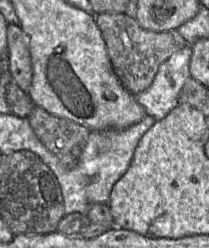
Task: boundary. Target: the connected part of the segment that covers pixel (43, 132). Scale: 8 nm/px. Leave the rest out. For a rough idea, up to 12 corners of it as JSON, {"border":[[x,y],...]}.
{"border":[[39,106],[27,117],[43,145],[74,168],[90,130]]}

